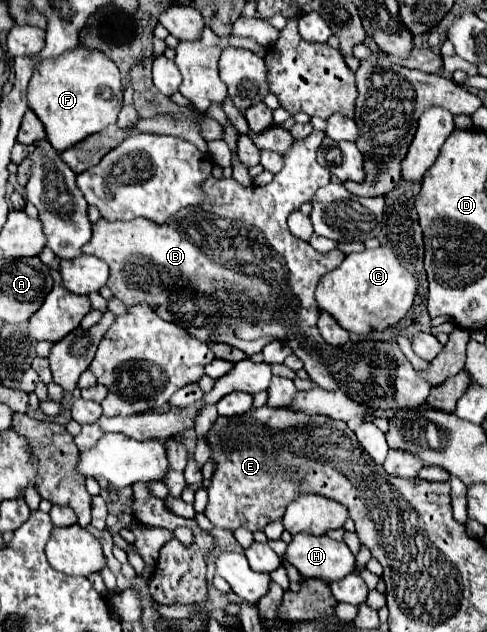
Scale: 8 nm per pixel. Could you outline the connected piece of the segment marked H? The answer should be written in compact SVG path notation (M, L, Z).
M297 533L287 547L285 561L293 563L299 569L301 577L305 577L305 579L317 577L317 579L323 579L323 581L337 581L337 579L349 575L351 571L355 571L355 555L347 547L347 543L345 541L335 541L327 535Z

